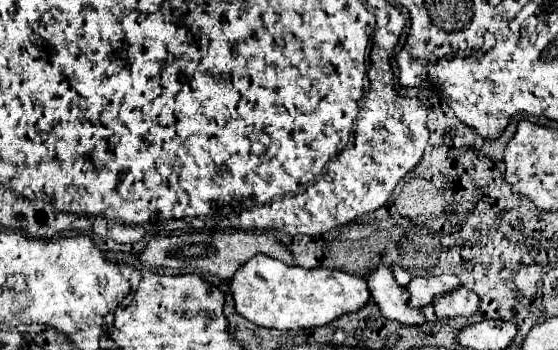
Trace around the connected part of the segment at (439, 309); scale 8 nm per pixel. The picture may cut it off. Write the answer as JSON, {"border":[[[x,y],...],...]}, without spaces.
{"border":[[[459,288],[457,292],[449,292],[449,296],[437,296],[433,300],[437,318],[455,318],[455,316],[471,316],[477,312],[479,296],[467,288]]]}

